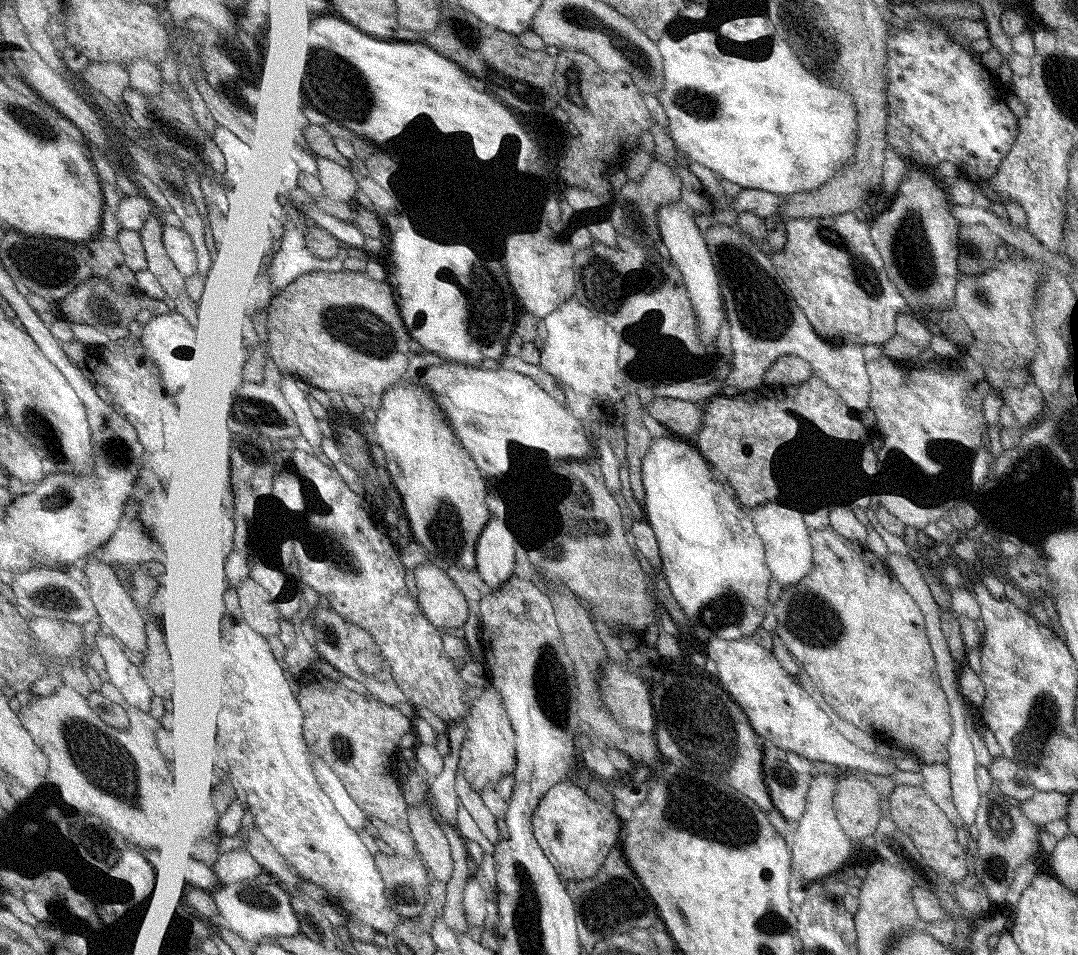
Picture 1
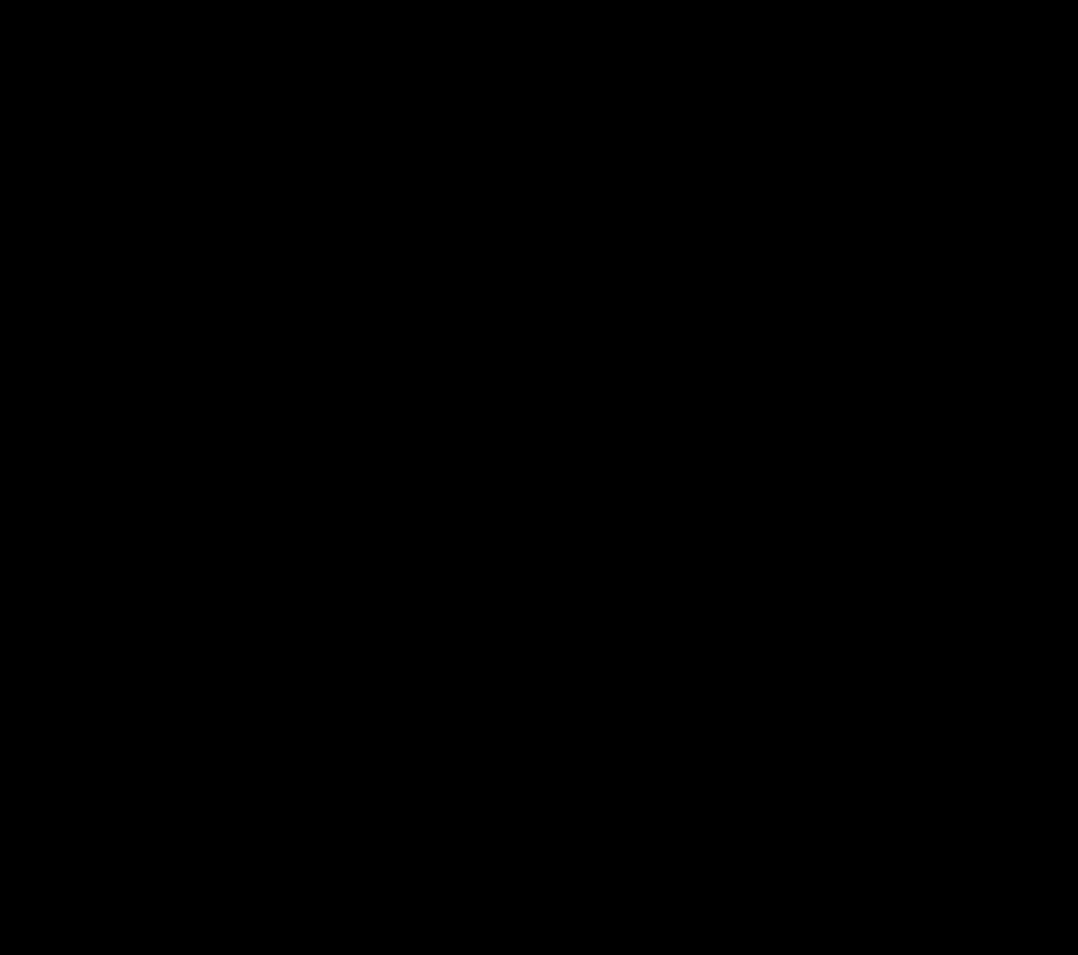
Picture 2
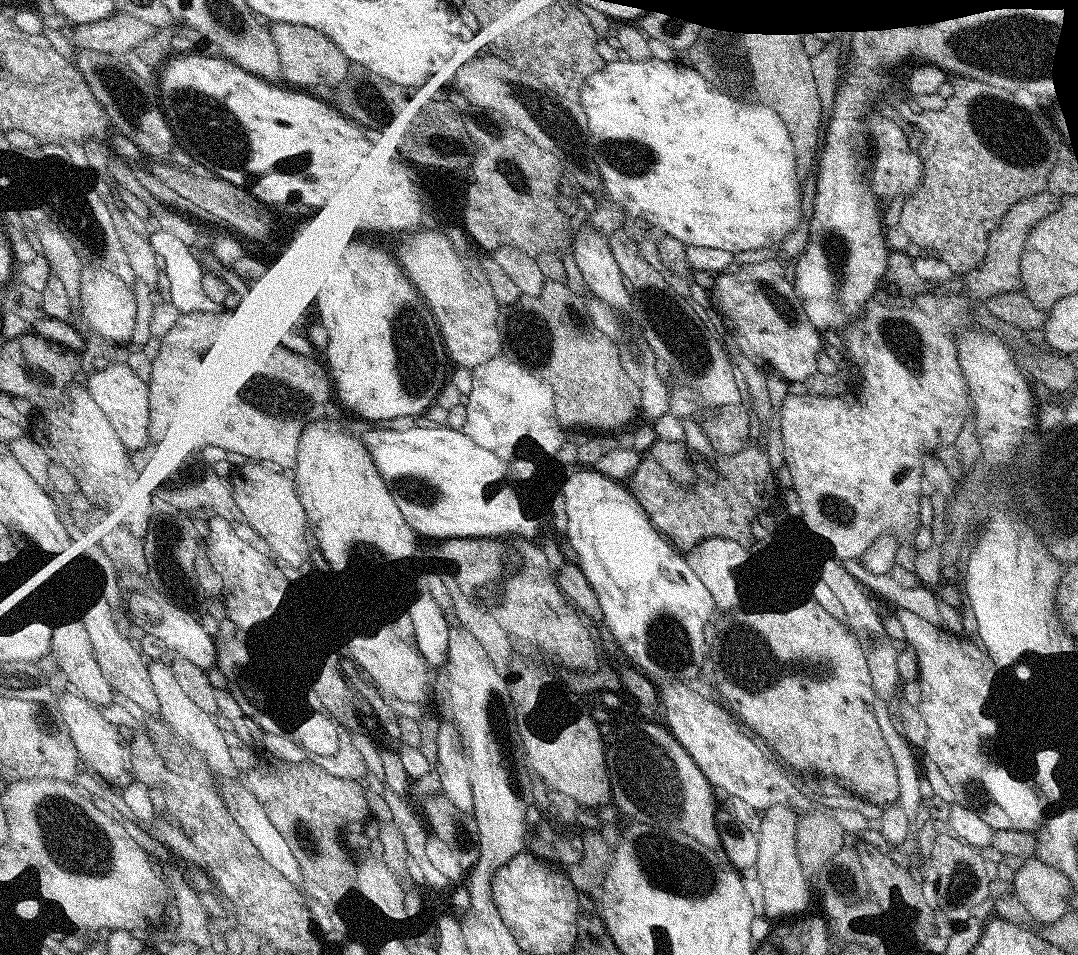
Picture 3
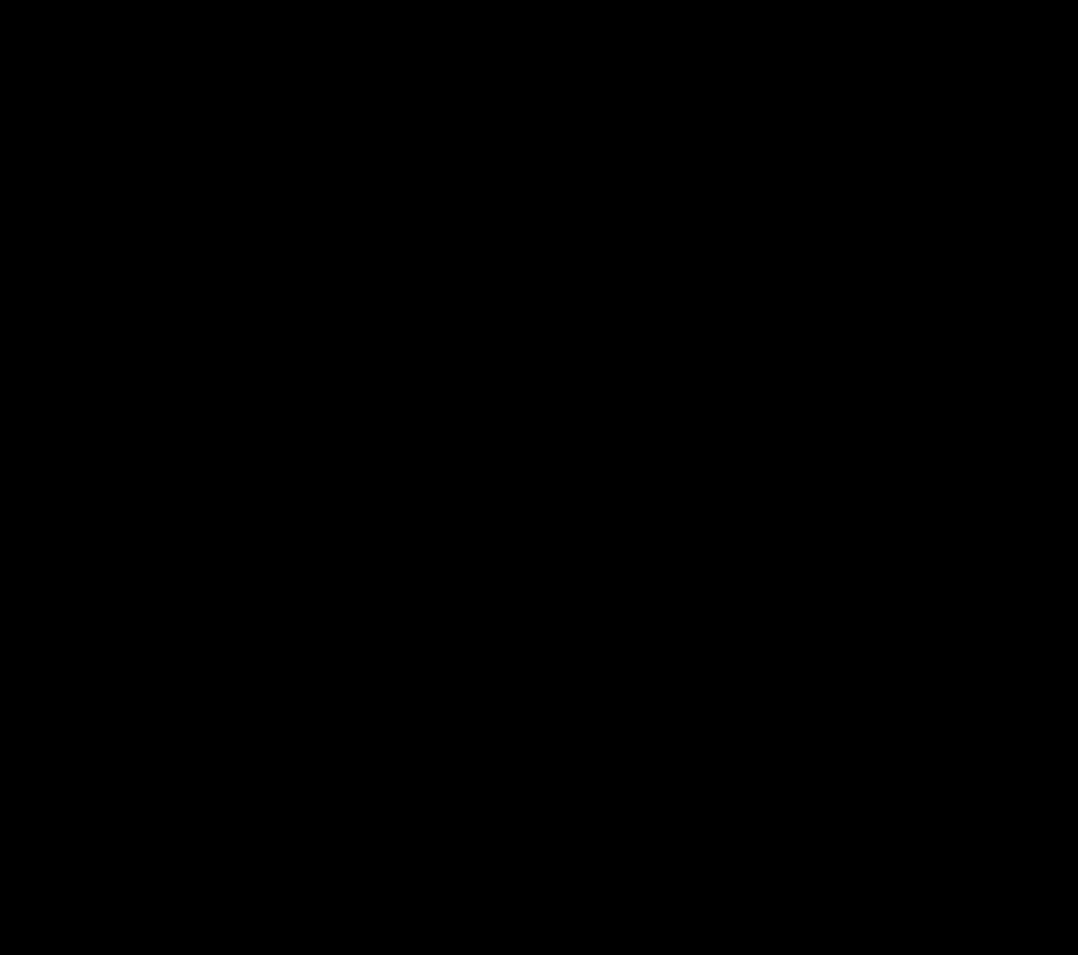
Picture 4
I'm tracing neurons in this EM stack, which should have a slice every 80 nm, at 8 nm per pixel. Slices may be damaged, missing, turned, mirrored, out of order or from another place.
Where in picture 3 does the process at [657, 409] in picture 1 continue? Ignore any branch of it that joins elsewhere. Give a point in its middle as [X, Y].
[621, 464]

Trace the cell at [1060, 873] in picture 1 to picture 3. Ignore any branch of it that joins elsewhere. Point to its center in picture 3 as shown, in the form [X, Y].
[1043, 891]

